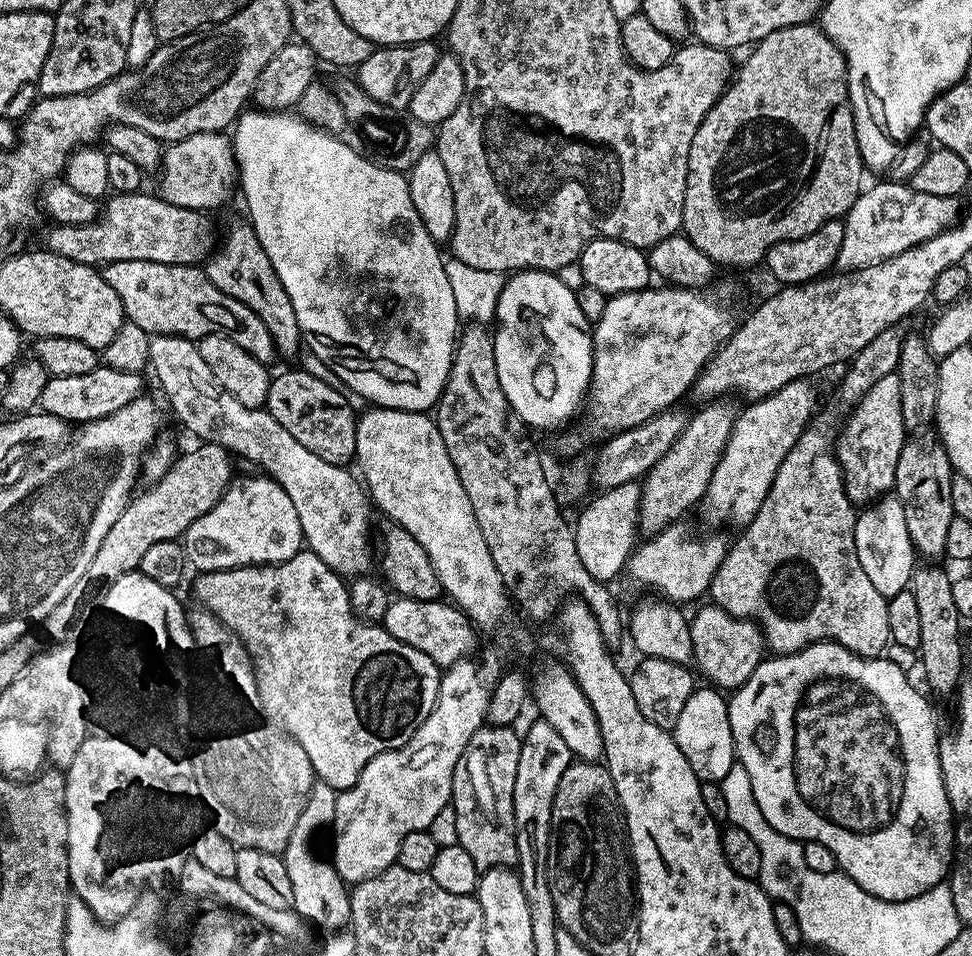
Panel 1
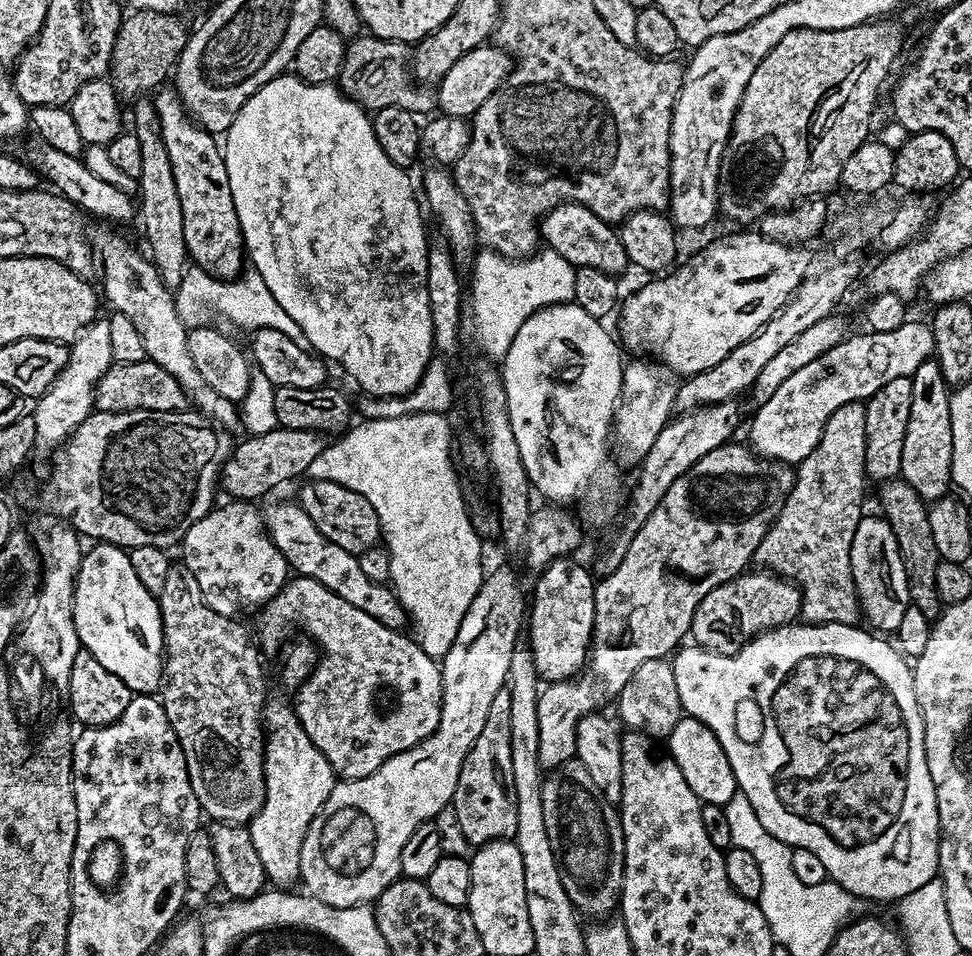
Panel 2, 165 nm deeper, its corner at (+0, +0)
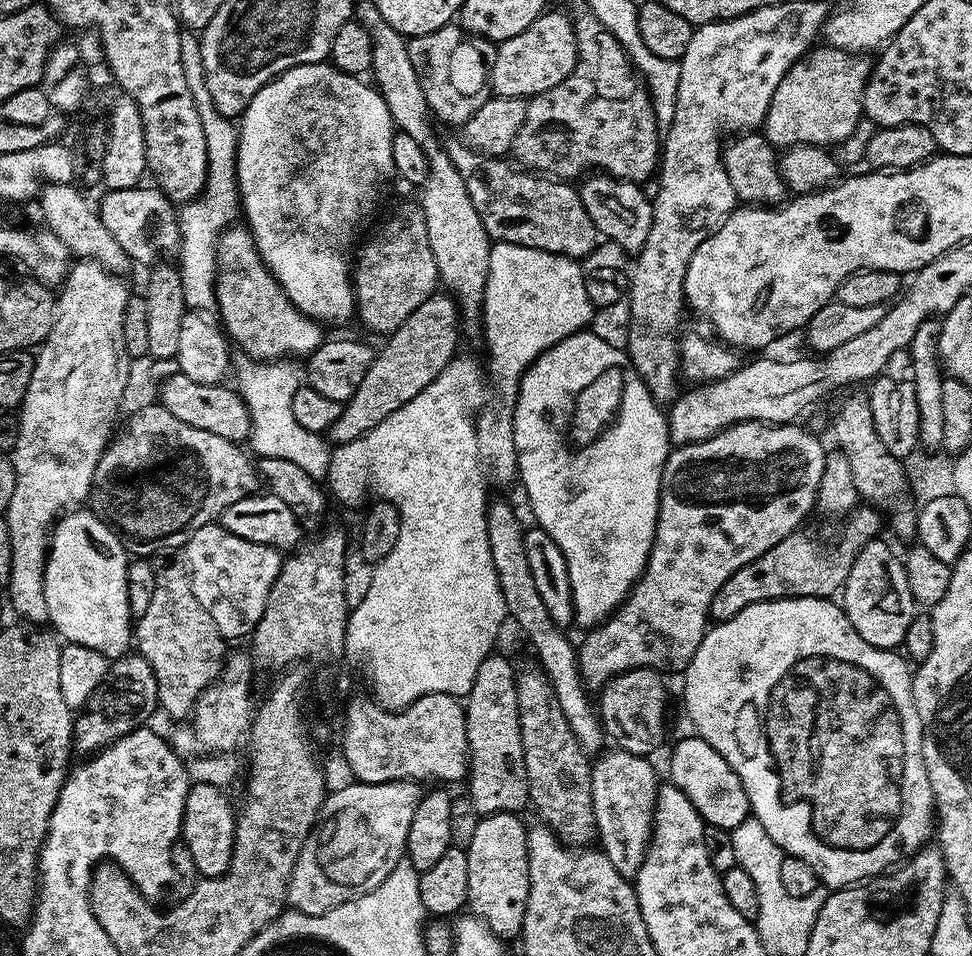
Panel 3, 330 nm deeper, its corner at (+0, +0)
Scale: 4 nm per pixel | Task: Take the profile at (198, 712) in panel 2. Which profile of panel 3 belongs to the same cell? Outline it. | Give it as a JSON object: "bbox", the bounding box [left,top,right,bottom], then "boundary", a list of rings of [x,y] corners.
{"bbox":[134,563,226,722],"boundary":[[[183,563],[164,564],[161,568],[159,565],[155,573],[150,607],[134,624],[134,644],[139,655],[150,662],[150,670],[154,670],[159,707],[180,722],[196,707],[200,693],[221,679],[226,641],[218,626],[214,626],[214,618],[210,618],[210,614],[202,610],[202,602],[194,598],[192,577]]]}

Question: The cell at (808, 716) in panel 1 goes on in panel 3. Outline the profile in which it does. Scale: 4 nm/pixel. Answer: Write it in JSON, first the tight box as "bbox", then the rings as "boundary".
{"bbox":[683,596,934,890],"boundary":[[[788,596],[785,600],[763,600],[738,610],[734,618],[713,623],[704,633],[694,658],[683,669],[684,708],[692,719],[695,735],[701,736],[738,774],[748,795],[751,815],[770,834],[770,838],[787,855],[802,858],[818,874],[821,885],[829,890],[849,888],[851,884],[862,884],[880,873],[889,871],[914,855],[929,843],[928,835],[934,832],[934,805],[930,778],[924,765],[922,750],[922,722],[912,697],[913,669],[899,651],[870,646],[854,630],[839,603],[825,598],[798,598]]]}

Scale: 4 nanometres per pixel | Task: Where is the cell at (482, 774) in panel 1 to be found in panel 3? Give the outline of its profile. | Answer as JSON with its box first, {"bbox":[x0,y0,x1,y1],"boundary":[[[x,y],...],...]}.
{"bbox":[466,654,530,816],"boundary":[[[489,654],[487,658],[478,666],[478,674],[472,683],[472,689],[466,697],[466,738],[468,739],[468,774],[466,777],[466,795],[474,802],[474,810],[480,813],[481,816],[493,816],[499,812],[515,812],[523,813],[523,808],[529,807],[530,801],[528,798],[528,779],[526,778],[526,762],[522,754],[522,730],[520,729],[520,711],[518,710],[518,694],[516,693],[516,674],[517,669],[512,668],[512,664],[504,656],[496,656],[497,654]]]}

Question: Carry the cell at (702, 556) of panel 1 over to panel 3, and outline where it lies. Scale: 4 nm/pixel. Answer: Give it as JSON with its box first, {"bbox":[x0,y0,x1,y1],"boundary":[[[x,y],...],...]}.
{"bbox":[579,420,826,690],"boundary":[[[747,420],[741,424],[730,424],[718,434],[714,434],[702,442],[681,444],[669,451],[668,460],[664,464],[664,473],[660,479],[660,509],[656,519],[656,533],[654,534],[652,549],[648,555],[648,561],[644,567],[644,573],[632,587],[631,592],[624,599],[624,603],[608,619],[591,629],[585,635],[588,637],[584,641],[579,641],[580,676],[589,689],[599,690],[608,681],[613,680],[615,676],[620,676],[623,672],[629,672],[632,668],[654,668],[657,670],[665,670],[664,668],[683,670],[687,668],[688,663],[694,658],[694,654],[702,642],[704,633],[710,627],[710,613],[714,602],[714,594],[718,594],[718,590],[722,590],[722,582],[726,582],[726,578],[730,578],[730,574],[742,570],[742,566],[746,566],[746,562],[754,562],[754,558],[766,554],[766,550],[770,550],[770,546],[778,546],[778,542],[782,542],[782,538],[786,538],[803,525],[800,523],[807,518],[808,511],[813,511],[816,492],[820,489],[826,448],[820,445],[818,437],[811,436],[806,429],[799,428],[800,426],[796,422],[791,424],[765,424],[758,420]]]}

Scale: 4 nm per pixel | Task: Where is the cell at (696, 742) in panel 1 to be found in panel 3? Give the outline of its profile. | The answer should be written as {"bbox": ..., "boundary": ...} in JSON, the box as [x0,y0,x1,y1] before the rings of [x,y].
{"bbox":[668,734,750,829],"boundary":[[[689,734],[685,740],[680,740],[672,748],[672,761],[668,764],[668,772],[671,783],[680,787],[682,794],[690,798],[694,810],[704,820],[705,825],[713,824],[719,828],[733,829],[737,828],[743,820],[749,819],[750,809],[748,806],[748,795],[734,770],[706,742],[701,736]]]}

